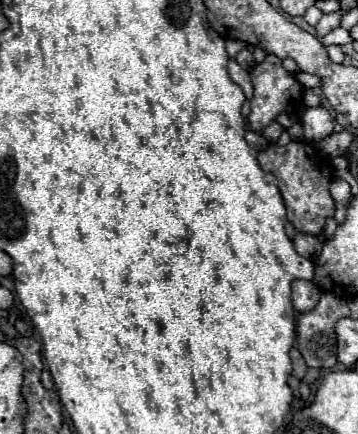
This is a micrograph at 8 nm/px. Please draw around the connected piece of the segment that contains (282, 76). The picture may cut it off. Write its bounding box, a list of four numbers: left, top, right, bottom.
[248,54,302,132]

